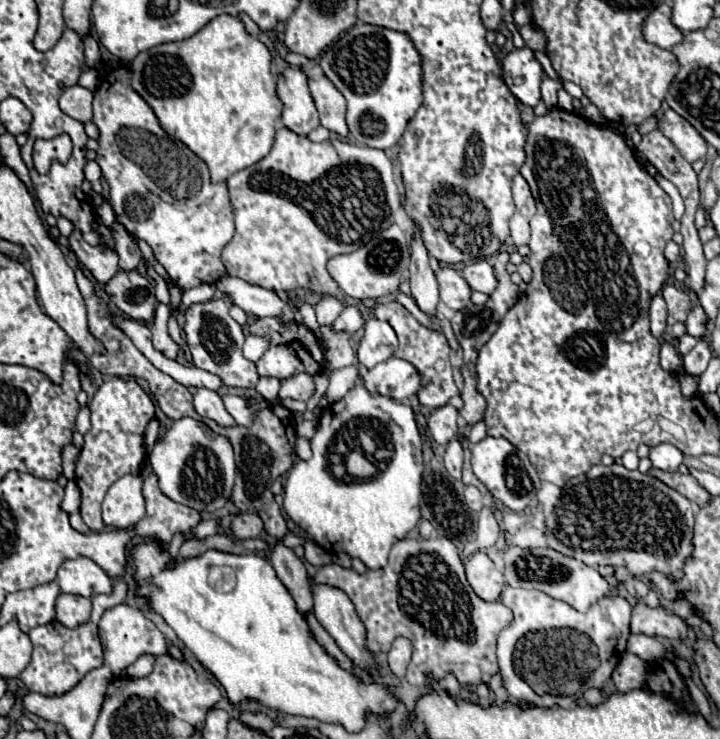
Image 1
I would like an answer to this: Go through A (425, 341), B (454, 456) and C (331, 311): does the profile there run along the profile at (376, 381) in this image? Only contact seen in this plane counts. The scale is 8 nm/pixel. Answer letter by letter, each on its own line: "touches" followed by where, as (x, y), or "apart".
A: touches (416, 371)
B: apart
C: apart

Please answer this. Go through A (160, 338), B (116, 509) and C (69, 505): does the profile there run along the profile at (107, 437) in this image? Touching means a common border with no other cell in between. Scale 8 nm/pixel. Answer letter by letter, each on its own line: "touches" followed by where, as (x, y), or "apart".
A: apart
B: touches (111, 485)
C: touches (80, 494)

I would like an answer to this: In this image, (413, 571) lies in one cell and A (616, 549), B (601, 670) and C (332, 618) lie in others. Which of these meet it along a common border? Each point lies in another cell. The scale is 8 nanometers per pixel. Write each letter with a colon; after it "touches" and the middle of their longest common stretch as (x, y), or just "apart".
A: apart
B: touches (502, 630)
C: touches (354, 609)

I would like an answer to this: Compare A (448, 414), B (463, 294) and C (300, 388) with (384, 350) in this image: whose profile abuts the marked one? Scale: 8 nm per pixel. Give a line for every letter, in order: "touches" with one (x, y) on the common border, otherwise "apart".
A: apart
B: apart
C: apart

